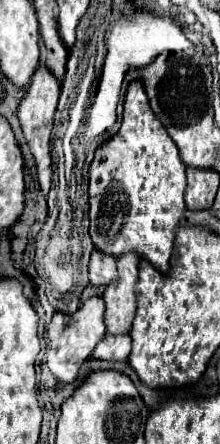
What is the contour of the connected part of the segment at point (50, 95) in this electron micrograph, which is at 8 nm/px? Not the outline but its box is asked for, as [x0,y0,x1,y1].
[17,64,59,196]

